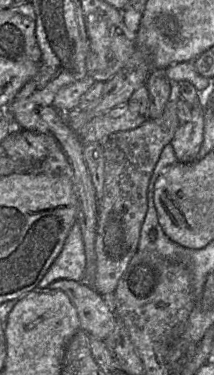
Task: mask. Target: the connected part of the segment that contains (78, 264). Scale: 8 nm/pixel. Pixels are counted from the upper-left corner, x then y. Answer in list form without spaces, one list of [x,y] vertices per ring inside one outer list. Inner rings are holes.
[[[75,222],[72,226],[64,246],[54,260],[42,280],[38,289],[48,290],[49,285],[60,279],[84,281],[86,270],[86,254],[80,226]]]

